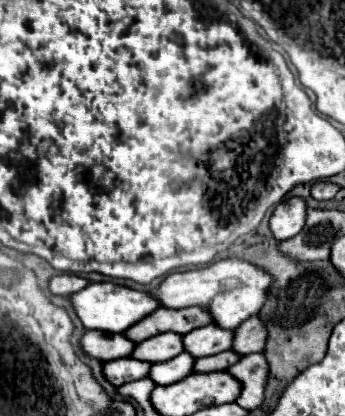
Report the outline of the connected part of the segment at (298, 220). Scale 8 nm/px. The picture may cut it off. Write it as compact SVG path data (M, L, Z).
M288 198L280 202L270 218L270 230L276 240L288 240L304 228L306 204L302 198Z

